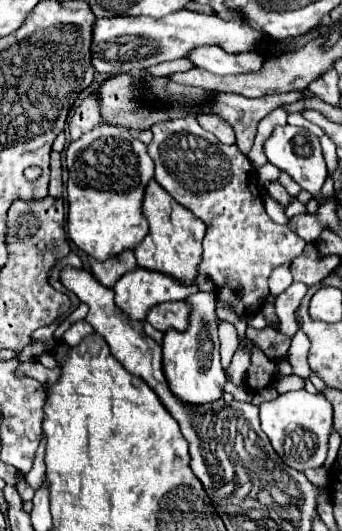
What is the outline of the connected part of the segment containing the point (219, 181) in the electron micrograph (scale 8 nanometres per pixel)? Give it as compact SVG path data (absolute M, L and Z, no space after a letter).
M194 116L166 120L150 130L154 138L148 144L148 154L156 164L156 182L208 224L198 274L214 284L218 300L228 304L236 316L256 314L268 296L268 276L272 270L290 264L302 254L306 242L288 226L270 220L258 190L256 170L236 144L220 144L218 138L200 128Z

